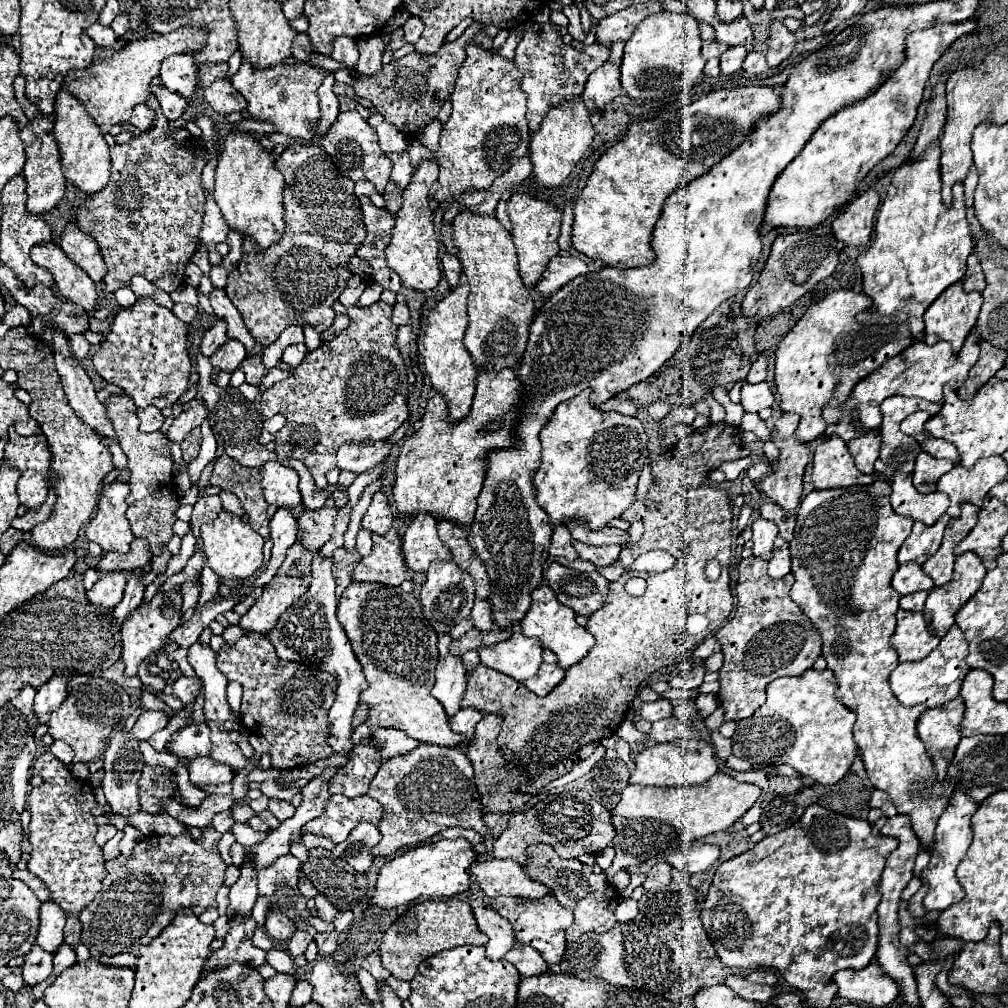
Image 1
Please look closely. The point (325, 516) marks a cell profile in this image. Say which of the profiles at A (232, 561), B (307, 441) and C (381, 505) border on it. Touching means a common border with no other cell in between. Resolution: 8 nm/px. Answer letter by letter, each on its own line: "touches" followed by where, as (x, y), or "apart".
A: apart
B: apart
C: apart

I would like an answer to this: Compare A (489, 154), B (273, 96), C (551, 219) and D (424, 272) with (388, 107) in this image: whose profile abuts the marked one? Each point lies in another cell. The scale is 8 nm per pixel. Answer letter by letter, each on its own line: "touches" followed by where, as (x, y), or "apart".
A: touches (460, 66)
B: apart
C: apart
D: apart

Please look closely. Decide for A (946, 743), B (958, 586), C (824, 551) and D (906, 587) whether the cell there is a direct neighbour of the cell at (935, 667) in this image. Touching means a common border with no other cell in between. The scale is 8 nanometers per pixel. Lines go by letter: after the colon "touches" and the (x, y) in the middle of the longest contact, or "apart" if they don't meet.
A: touches (944, 703)
B: touches (948, 630)
C: touches (896, 696)
D: apart

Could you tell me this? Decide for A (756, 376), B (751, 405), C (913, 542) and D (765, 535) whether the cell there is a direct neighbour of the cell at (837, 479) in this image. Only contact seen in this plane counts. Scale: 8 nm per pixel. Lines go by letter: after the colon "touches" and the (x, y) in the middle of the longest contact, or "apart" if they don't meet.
A: apart
B: apart
C: apart
D: apart

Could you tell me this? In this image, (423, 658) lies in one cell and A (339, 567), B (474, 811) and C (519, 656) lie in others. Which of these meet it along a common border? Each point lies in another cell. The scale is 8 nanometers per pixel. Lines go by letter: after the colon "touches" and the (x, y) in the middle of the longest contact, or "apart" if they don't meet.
A: touches (344, 588)
B: touches (438, 744)
C: apart

